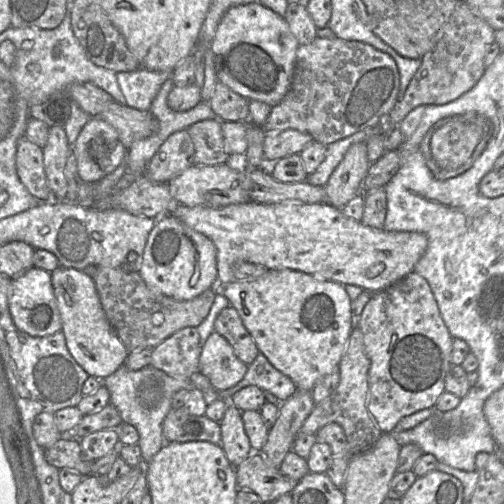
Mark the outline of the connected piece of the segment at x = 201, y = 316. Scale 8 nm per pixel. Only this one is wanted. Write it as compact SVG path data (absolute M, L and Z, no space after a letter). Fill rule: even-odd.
M97 266L93 280L106 318L128 353L154 349L178 330L198 327L208 315L217 294L209 288L191 300L175 300L149 287L139 272L127 272L121 267Z

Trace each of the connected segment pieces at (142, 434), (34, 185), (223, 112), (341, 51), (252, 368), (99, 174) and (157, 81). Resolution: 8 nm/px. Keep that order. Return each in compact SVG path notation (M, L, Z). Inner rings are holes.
M125 364L118 368L113 374L101 380L110 392L110 404L115 406L119 411L121 418L125 424L132 425L139 433L138 445L141 449L142 458L149 463L153 457L164 447L166 441L163 436L162 426L165 417L172 409L171 401L173 395L181 389L195 389L190 379L178 379L169 376L162 370L159 370L152 365L148 365L138 371L128 369ZM148 378L156 378L162 382L163 395L159 404L152 410L147 410L142 407L139 402L139 388Z
M26 135L17 142L16 169L20 181L36 198L46 203L60 203L47 184L43 150Z
M217 82L208 102L220 121L240 122L249 119L249 101L225 84Z
M316 37L311 43L298 47L289 90L278 104L271 107L262 127L266 133L287 129L305 132L313 137L314 142L328 146L356 132L380 125L400 99L399 86L399 71L390 55L359 41Z
M258 353L255 360L248 365L243 379L232 388L219 392L219 398L229 401L231 397L247 386L257 386L263 391L268 391L279 400L285 402L296 391L293 381L278 371L262 354Z
M91 117L72 145L80 178L93 184L125 164L127 152L117 130L101 117Z
M140 68L136 71L119 72L117 81L129 107L149 111L162 84L170 78L170 71L152 71Z

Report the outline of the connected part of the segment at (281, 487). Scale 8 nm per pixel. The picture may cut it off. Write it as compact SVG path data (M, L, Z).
M253 452L236 466L235 472L238 488L252 491L263 503L291 494L298 482L283 476L279 469L268 466L258 452Z

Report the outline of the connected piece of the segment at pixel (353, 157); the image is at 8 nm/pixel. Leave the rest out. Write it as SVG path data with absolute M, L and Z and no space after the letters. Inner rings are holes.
M359 142L351 145L324 185L325 202L342 209L361 192L370 164L367 143Z

